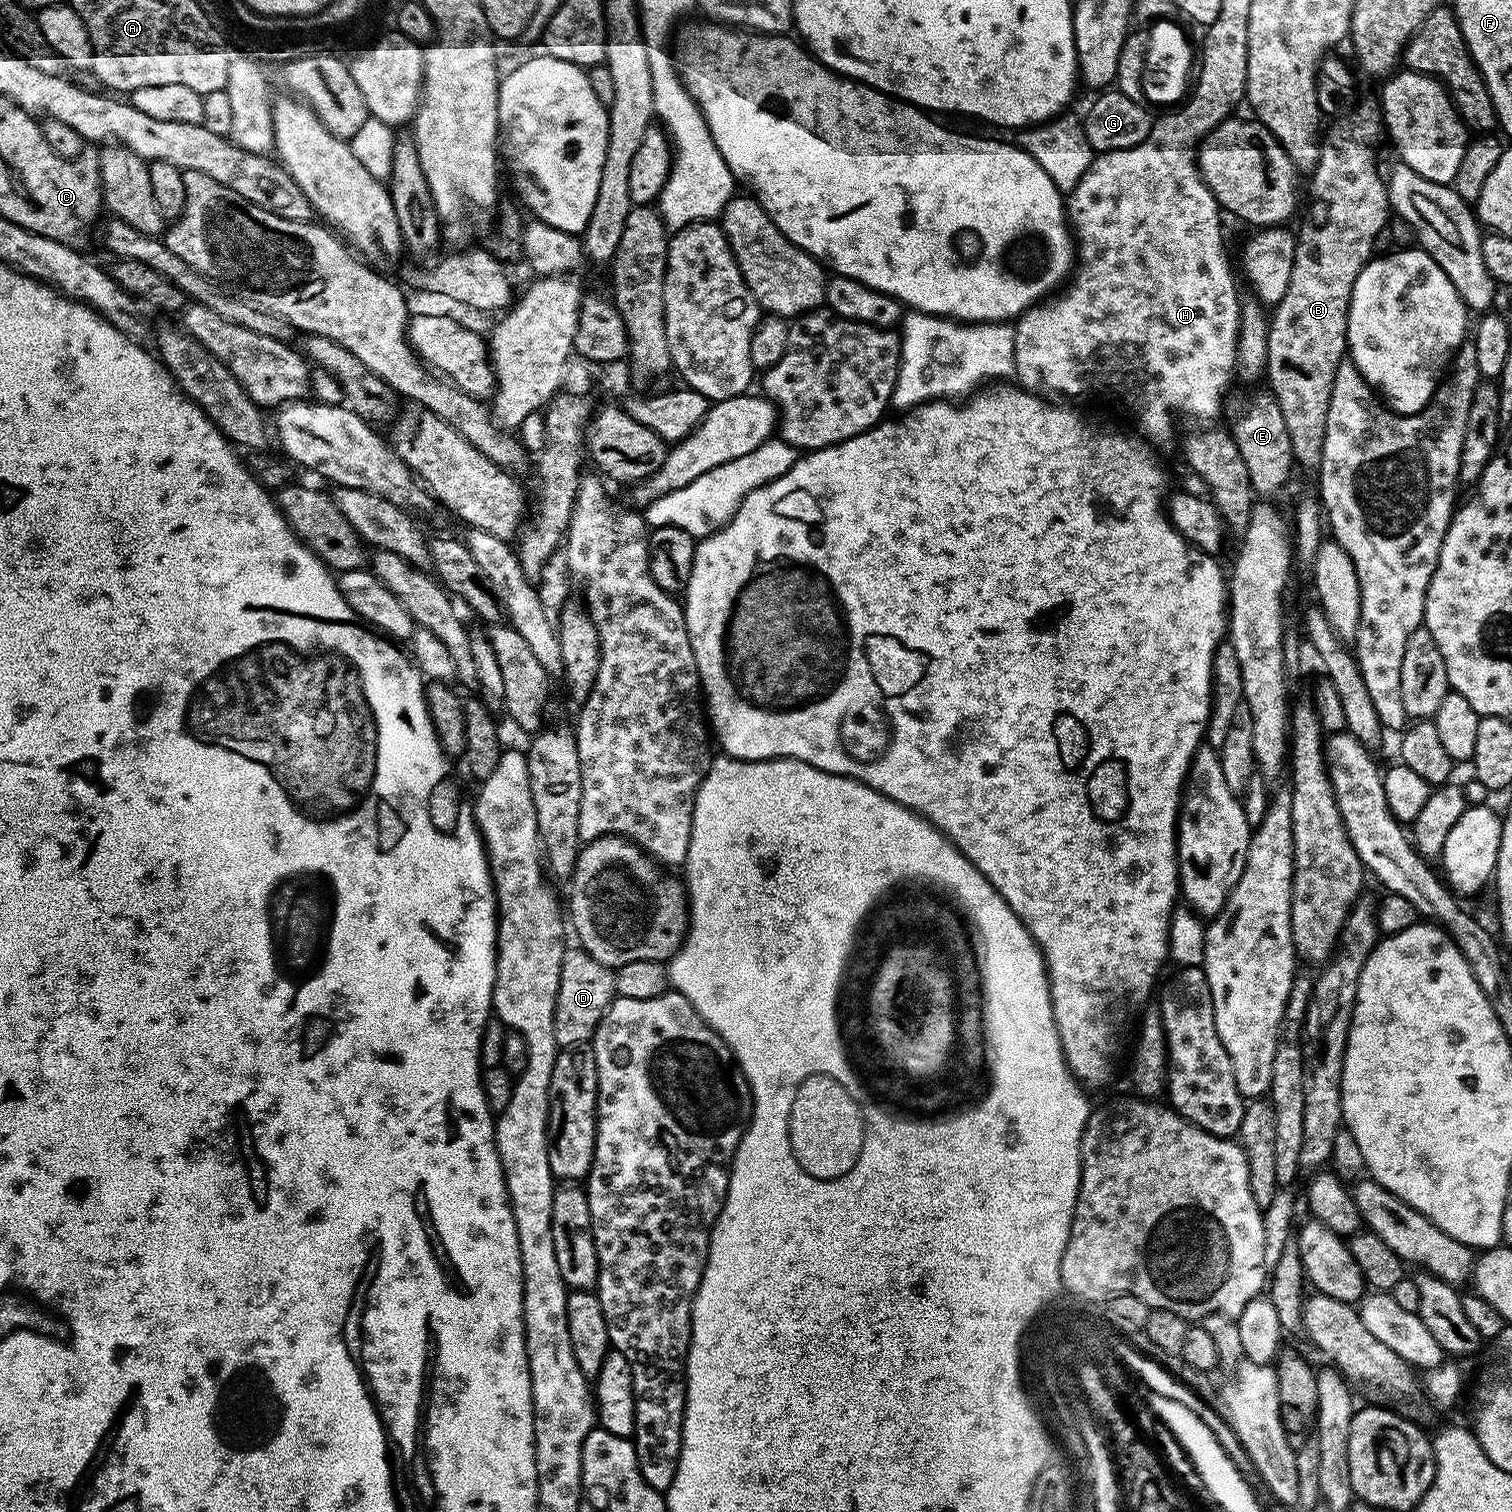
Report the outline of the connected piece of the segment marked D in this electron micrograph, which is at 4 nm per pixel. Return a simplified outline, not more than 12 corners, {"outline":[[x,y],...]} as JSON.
{"outline":[[565,947],[554,1010],[561,1049],[587,1045],[615,996],[613,969]]}

